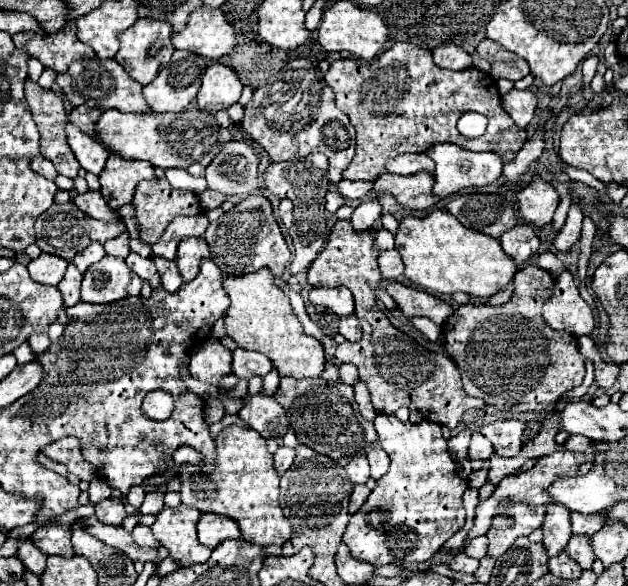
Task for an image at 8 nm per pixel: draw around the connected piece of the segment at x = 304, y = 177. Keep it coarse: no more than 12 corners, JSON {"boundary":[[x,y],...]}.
{"boundary":[[322,153],[272,163],[274,195],[296,207],[288,229],[290,271],[300,273],[326,247],[330,187]]}

